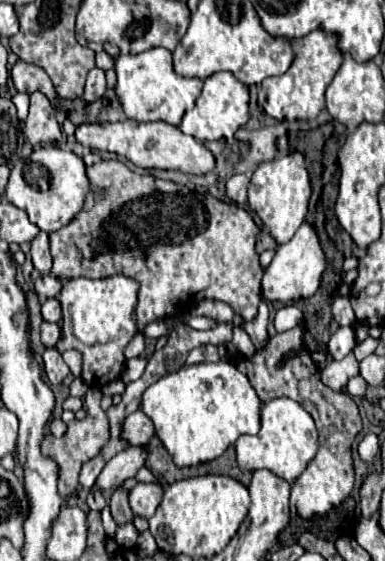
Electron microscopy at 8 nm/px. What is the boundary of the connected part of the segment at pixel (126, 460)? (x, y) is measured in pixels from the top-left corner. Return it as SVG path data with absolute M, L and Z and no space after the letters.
M127 447L121 453L117 453L101 471L97 479L97 487L109 489L109 487L119 487L125 479L135 477L137 471L145 465L147 453L143 447Z

